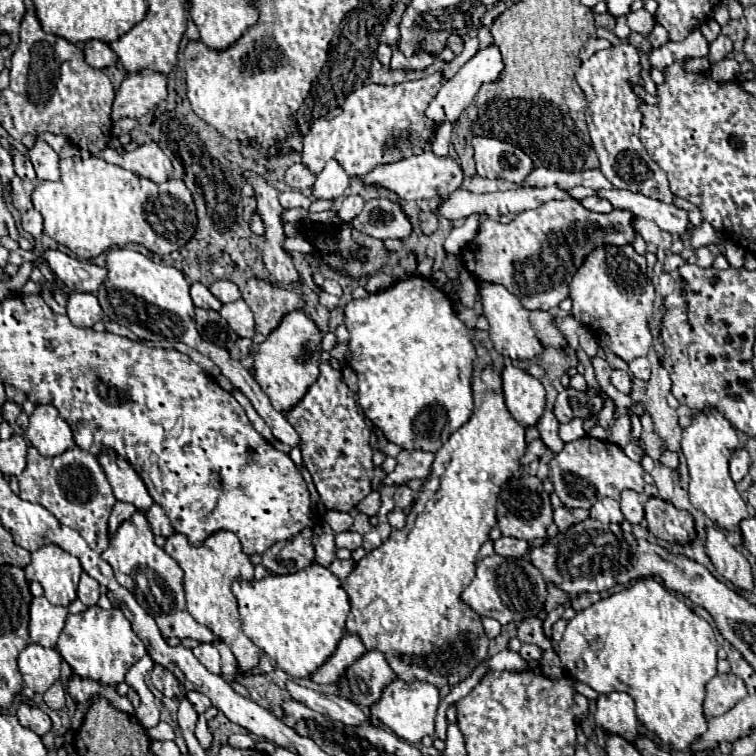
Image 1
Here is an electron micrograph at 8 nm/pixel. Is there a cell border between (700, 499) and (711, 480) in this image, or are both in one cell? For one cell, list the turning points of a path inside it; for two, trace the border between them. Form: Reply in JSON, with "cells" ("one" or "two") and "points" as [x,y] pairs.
{"cells":"one","points":[[701,488]]}

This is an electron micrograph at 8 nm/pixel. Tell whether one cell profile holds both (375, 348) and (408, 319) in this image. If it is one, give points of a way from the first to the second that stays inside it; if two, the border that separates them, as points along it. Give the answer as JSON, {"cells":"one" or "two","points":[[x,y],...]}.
{"cells":"one","points":[[394,339]]}

